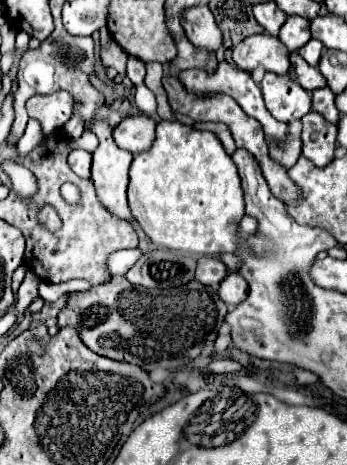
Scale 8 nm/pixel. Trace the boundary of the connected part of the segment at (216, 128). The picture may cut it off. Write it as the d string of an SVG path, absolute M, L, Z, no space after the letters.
M197 122L195 123L194 127L198 130L211 130L211 132L213 132L219 138L228 155L231 156L236 150L232 135L228 127L223 123Z

